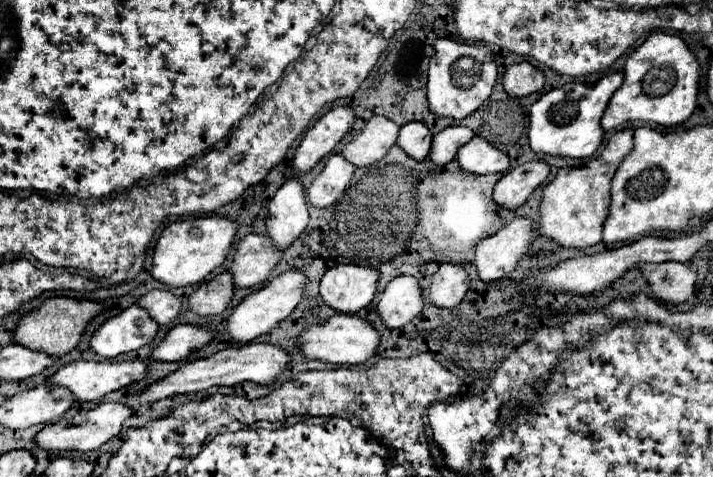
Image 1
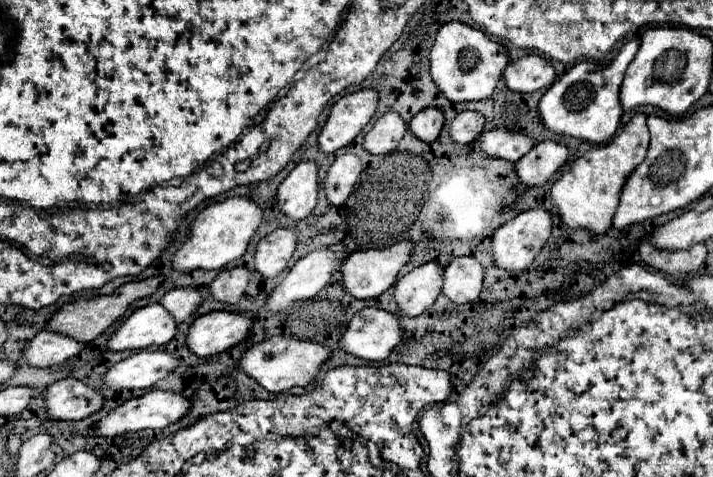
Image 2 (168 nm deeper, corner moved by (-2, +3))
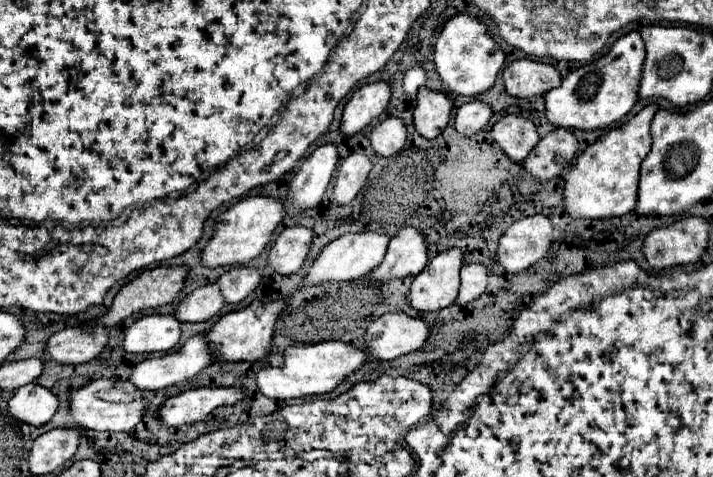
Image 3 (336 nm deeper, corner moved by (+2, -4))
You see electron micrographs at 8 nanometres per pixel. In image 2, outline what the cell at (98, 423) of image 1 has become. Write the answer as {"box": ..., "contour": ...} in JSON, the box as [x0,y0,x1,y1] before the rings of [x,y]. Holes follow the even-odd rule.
{"box":[89,391,191,437],"contour":[[[149,391],[141,397],[133,397],[129,401],[125,401],[123,405],[111,409],[101,421],[97,421],[89,433],[99,435],[99,437],[117,437],[117,435],[125,435],[125,433],[135,433],[141,429],[161,429],[167,427],[171,423],[175,423],[177,419],[181,419],[183,415],[187,415],[191,403],[177,393],[169,393],[169,391]]]}

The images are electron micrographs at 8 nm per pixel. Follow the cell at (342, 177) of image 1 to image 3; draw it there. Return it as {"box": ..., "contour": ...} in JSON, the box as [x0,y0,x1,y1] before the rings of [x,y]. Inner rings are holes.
{"box":[335,154,373,204],"contour":[[[351,154],[339,166],[339,176],[335,180],[335,202],[349,204],[357,192],[365,186],[365,180],[373,168],[371,158],[365,154]]]}

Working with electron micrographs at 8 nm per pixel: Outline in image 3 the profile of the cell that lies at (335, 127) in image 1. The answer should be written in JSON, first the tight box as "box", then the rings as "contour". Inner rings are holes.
{"box":[341,80,391,136],"contour":[[[381,80],[381,82],[363,84],[343,110],[341,134],[353,136],[361,132],[373,118],[377,118],[389,106],[389,100],[391,100],[389,82]]]}

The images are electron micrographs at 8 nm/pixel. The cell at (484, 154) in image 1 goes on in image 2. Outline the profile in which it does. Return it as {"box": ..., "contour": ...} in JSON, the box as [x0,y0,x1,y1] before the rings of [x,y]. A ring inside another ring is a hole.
{"box":[473,129,535,161],"contour":[[[493,129],[483,131],[477,141],[473,141],[473,149],[479,149],[487,157],[493,159],[505,159],[505,161],[519,161],[535,143],[527,135],[515,135],[505,129]]]}

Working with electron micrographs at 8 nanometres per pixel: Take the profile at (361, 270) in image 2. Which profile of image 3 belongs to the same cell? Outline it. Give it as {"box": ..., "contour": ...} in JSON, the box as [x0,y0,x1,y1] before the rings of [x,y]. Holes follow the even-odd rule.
{"box":[369,228,427,282],"contour":[[[403,228],[389,242],[385,260],[369,276],[381,282],[405,276],[417,276],[427,266],[427,240],[415,228]]]}

